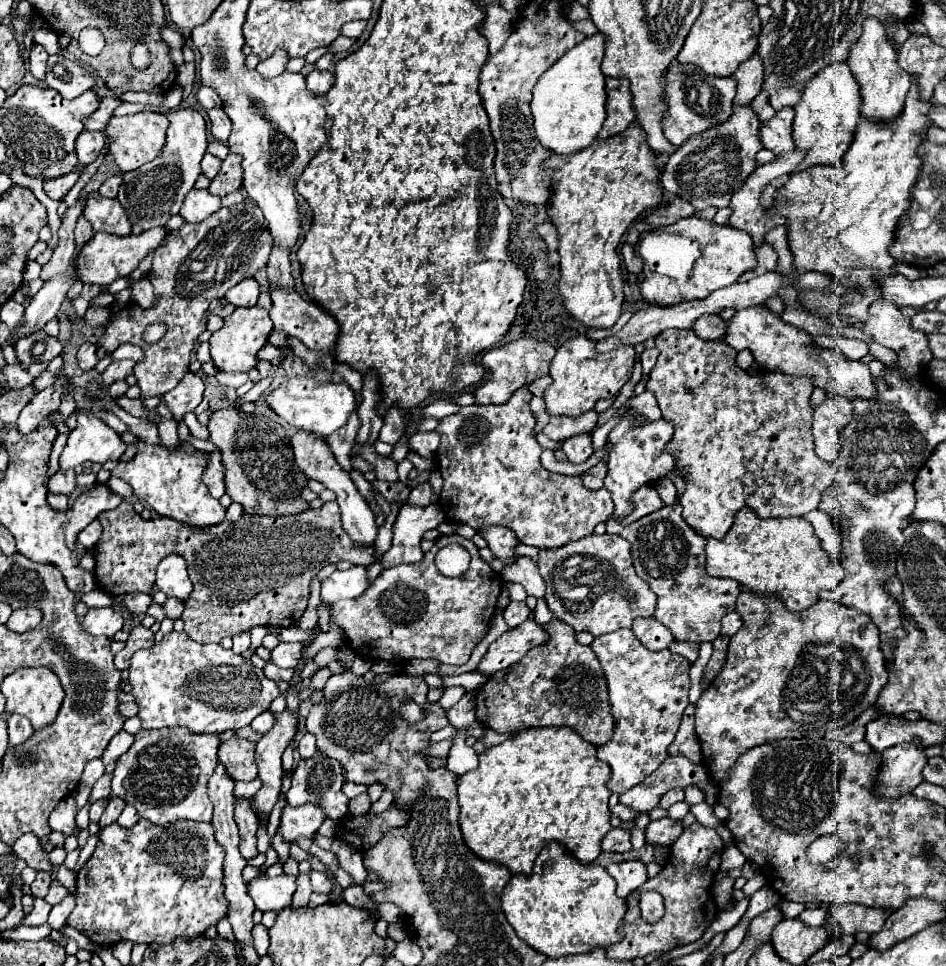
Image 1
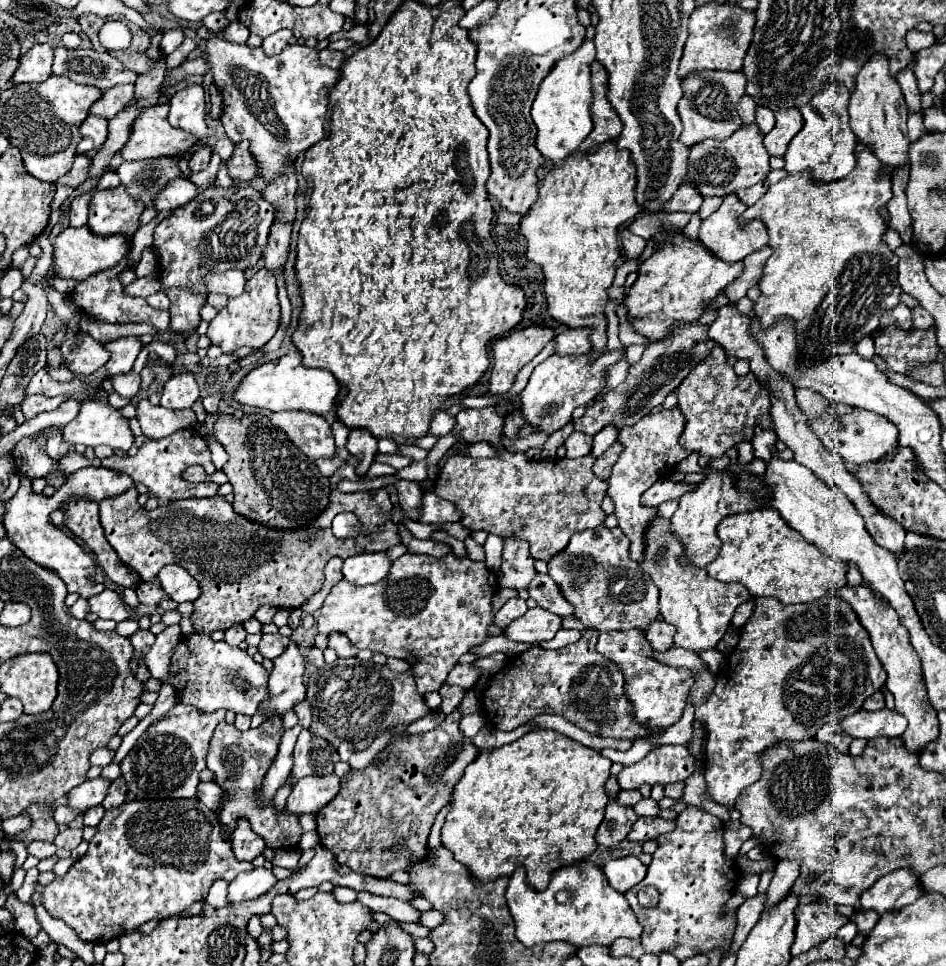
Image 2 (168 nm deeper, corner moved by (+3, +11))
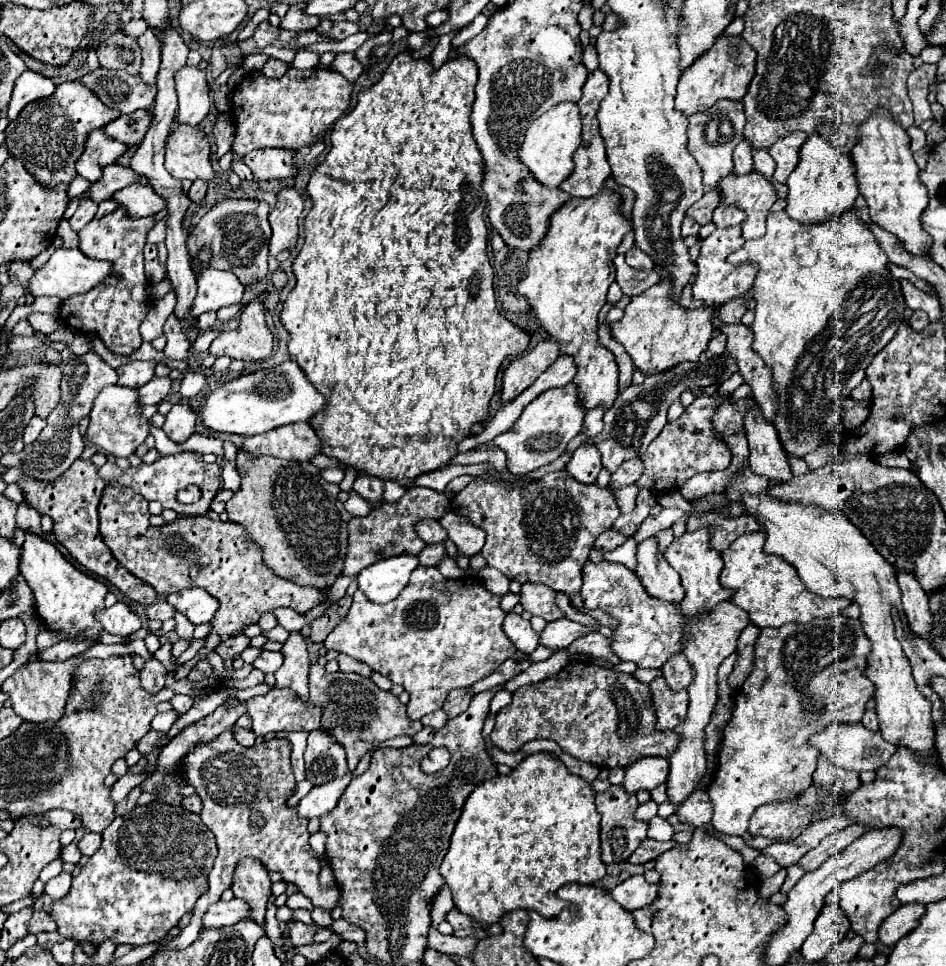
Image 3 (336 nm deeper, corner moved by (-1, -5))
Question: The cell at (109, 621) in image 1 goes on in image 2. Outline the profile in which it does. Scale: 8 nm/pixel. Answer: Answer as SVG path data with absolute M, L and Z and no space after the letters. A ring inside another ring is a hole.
M106 588L102 594L92 596L88 602L90 602L90 612L94 612L98 618L106 618L114 622L122 622L130 618L130 608L126 608L120 594L114 590Z

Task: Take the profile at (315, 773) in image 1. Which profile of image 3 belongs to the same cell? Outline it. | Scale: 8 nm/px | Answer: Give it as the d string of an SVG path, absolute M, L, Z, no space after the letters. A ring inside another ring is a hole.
M318 728L308 734L304 758L306 758L306 778L312 784L324 784L348 772L344 746L338 744L334 736L324 732L324 728Z

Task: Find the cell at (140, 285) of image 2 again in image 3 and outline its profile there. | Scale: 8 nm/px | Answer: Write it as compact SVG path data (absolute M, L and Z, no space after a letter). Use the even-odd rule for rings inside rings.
M202 268L196 276L198 280L198 296L192 306L192 316L198 318L202 312L218 310L222 306L232 306L242 300L244 286L232 272L216 270L216 268Z

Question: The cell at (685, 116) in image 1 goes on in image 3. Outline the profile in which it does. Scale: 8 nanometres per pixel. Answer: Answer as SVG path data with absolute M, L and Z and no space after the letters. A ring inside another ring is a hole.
M724 100L716 104L716 108L710 108L708 112L698 112L696 116L690 116L688 126L688 150L696 158L696 162L702 168L702 182L706 188L716 188L718 182L728 176L734 168L732 164L732 152L738 146L738 142L744 138L742 130L746 124L742 102Z

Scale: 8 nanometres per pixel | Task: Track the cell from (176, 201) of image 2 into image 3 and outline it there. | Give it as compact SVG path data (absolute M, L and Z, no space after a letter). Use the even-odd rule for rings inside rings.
M130 184L128 188L114 192L112 200L116 200L116 204L124 208L130 218L154 216L164 208L164 200L160 200L148 184Z

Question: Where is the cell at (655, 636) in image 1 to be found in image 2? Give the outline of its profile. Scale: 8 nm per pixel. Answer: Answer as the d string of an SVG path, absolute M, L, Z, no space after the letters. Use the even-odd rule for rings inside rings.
M662 618L654 620L652 624L648 624L648 628L644 630L646 640L652 644L654 650L658 652L666 652L672 646L672 638L674 638L674 628L672 624L664 622Z

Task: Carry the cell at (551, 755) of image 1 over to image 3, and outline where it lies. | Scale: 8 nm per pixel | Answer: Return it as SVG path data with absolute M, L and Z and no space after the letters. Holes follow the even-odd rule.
M548 752L532 754L518 768L514 768L512 774L496 776L496 778L486 780L480 786L476 786L476 790L468 796L468 800L466 800L466 804L462 808L460 820L456 822L456 828L454 828L454 834L452 834L452 840L450 840L448 854L444 856L444 862L442 862L442 868L440 868L444 882L446 882L446 886L452 892L454 908L458 912L470 916L478 928L488 928L492 924L498 924L504 914L508 914L512 910L518 910L518 908L522 908L522 910L536 910L542 918L554 918L560 912L560 900L556 896L556 890L560 886L570 884L570 882L594 884L594 882L602 880L606 876L606 864L600 860L600 814L596 812L594 796L596 796L596 792L590 788L590 782L582 780L580 776L570 774L568 768L558 758L554 758Z

